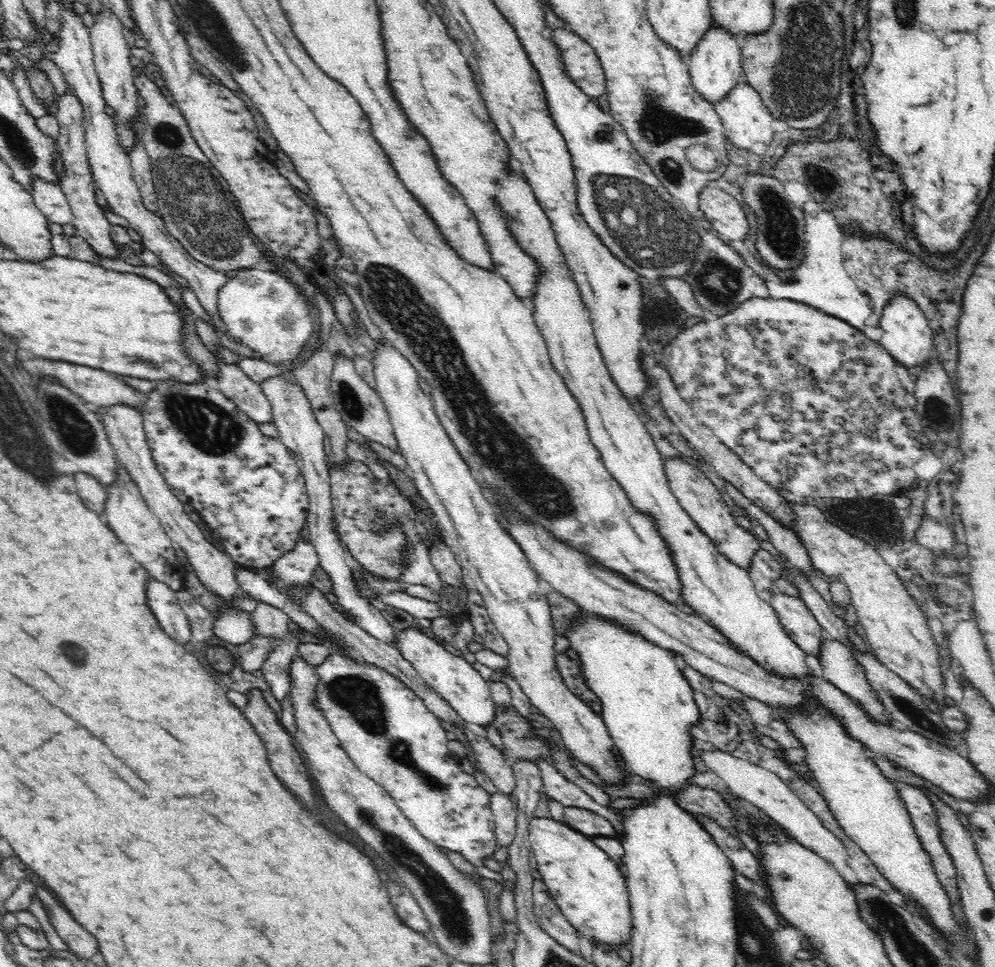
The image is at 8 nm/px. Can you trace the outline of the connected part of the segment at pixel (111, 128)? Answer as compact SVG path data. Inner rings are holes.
M68 9L61 10L62 21L59 36L58 50L46 53L48 63L56 67L56 71L62 71L73 92L83 106L85 121L85 146L96 188L102 190L107 204L112 212L123 216L130 222L130 226L142 236L144 247L158 255L162 263L170 266L171 270L186 278L188 286L197 294L202 306L210 312L212 323L224 335L228 336L228 328L219 316L219 292L229 281L224 273L220 273L192 258L192 255L183 247L183 244L175 239L165 228L164 221L146 208L143 198L133 180L133 168L129 157L129 151L119 139L118 125L114 118L108 114L106 99L104 98L101 80L96 72L95 58L90 38L90 31L84 25L80 17L74 15Z

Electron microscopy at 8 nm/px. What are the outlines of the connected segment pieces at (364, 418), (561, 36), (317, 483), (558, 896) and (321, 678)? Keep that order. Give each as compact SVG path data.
M336 352L335 366L331 374L336 410L340 413L342 420L360 432L362 436L366 436L366 438L378 442L382 446L397 450L397 440L393 434L393 426L384 402L355 368L354 358L347 358L340 352Z
M554 29L551 40L563 58L564 69L588 96L598 98L606 92L606 75L593 46L575 32Z
M274 376L262 383L262 391L268 397L272 405L273 421L276 424L280 436L279 439L288 447L298 467L301 469L306 481L306 490L309 494L310 504L307 516L307 529L310 534L310 542L317 550L320 566L328 573L333 584L333 598L344 610L354 616L354 622L362 630L369 632L374 638L389 645L394 645L397 630L386 621L382 615L382 609L378 602L364 596L356 583L354 570L348 564L348 552L339 537L334 516L332 489L330 480L330 468L326 455L326 433L320 426L315 415L310 399L306 397L304 389L298 384L298 379L286 378L286 376Z
M554 819L532 820L527 838L548 893L579 937L589 940L593 946L602 945L608 951L630 944L634 921L630 893L625 874L620 872L620 863L607 856L590 837Z
M332 653L328 658L324 659L323 663L316 666L316 675L318 675L318 684L316 684L316 709L320 709L324 718L328 721L329 726L333 730L333 733L337 736L341 742L342 748L348 753L349 758L353 761L353 764L357 766L364 774L367 774L372 780L385 790L398 807L400 812L404 814L412 826L416 827L416 831L432 841L438 847L447 849L448 852L461 853L470 863L473 863L476 867L479 867L484 862L485 858L491 858L498 847L496 838L496 823L494 819L494 813L492 813L492 798L490 795L491 790L486 789L483 785L479 784L476 779L468 780L468 792L460 792L460 786L466 786L466 782L462 782L462 776L454 776L458 774L456 770L456 764L454 764L454 758L456 755L454 752L450 752L448 747L451 741L440 719L424 704L422 698L420 698L405 682L402 682L399 678L396 678L393 674L386 672L383 668L364 663L360 659L348 658L346 655L340 653Z

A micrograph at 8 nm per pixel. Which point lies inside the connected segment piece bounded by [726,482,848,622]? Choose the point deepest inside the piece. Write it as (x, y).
(786, 541)

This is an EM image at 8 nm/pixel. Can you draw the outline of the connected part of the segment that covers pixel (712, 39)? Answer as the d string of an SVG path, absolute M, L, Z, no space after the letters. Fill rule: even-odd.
M719 25L706 31L686 64L690 69L692 84L710 102L716 103L723 99L740 81L745 80L738 35L727 32Z

